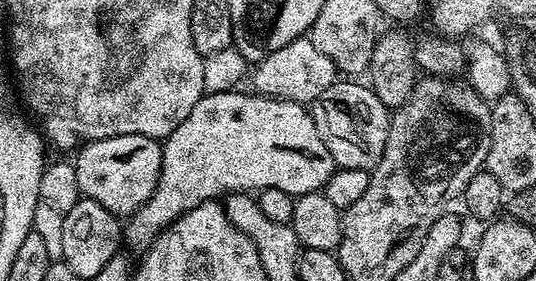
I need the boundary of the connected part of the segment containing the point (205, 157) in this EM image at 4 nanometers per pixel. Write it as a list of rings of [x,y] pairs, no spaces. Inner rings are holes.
[[[242,91],[206,93],[196,103],[196,107],[188,111],[188,119],[184,119],[184,123],[180,123],[180,127],[176,127],[176,131],[172,131],[161,142],[160,179],[149,199],[135,213],[130,214],[124,225],[124,245],[127,250],[131,249],[131,254],[145,254],[173,221],[205,201],[213,201],[231,193],[264,189],[288,191],[297,199],[303,193],[319,192],[328,183],[336,166],[332,151],[324,147],[324,139],[320,139],[320,131],[316,131],[316,123],[309,108],[297,101],[280,101],[277,97],[264,97],[254,91],[238,92]]]

